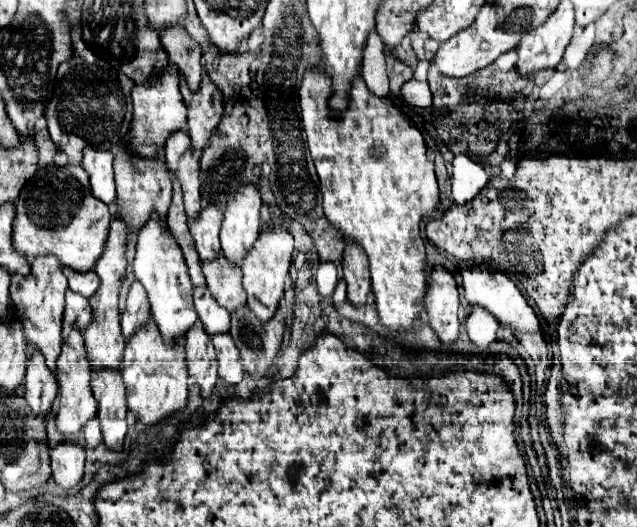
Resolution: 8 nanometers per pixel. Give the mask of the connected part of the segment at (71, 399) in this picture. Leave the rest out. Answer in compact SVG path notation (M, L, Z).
M72 332L68 336L68 340L62 344L62 352L60 352L58 362L56 362L56 372L58 372L58 384L60 384L56 424L62 432L78 432L78 430L84 428L84 424L90 418L96 416L96 398L92 396L92 386L90 386L92 368L88 368L82 332Z

